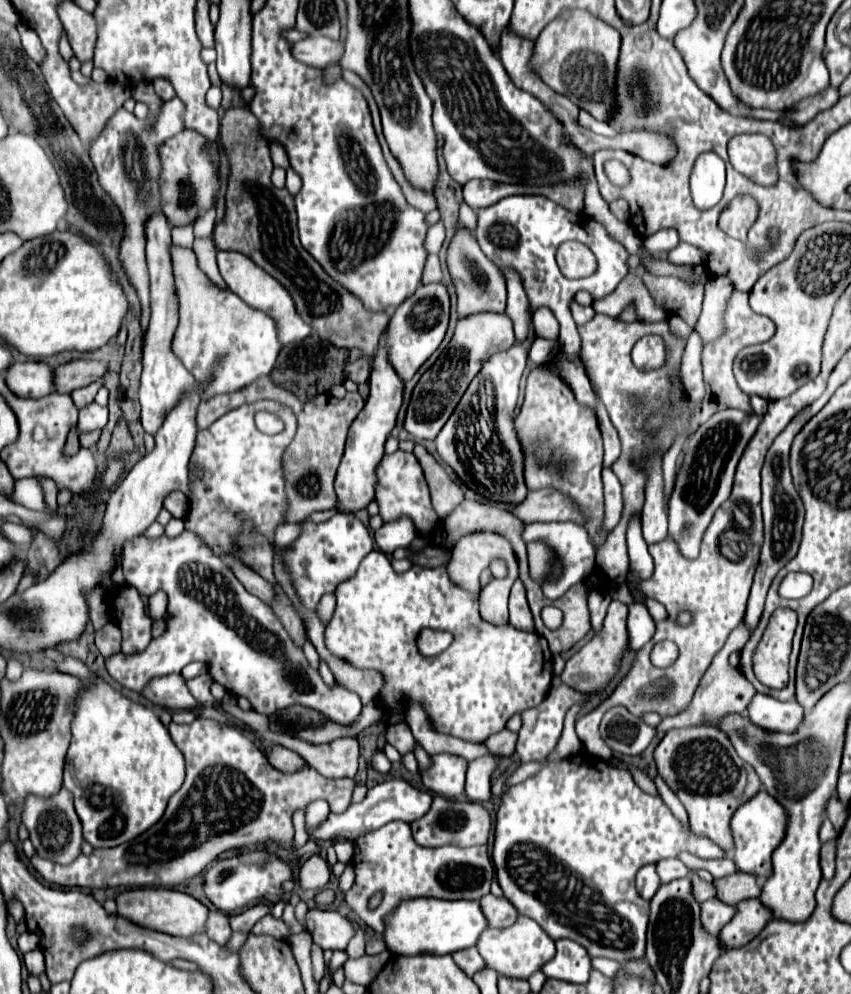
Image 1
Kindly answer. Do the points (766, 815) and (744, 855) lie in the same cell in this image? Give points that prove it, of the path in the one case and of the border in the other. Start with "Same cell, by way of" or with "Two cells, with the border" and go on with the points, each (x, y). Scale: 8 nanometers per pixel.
Same cell, by way of (756, 846)

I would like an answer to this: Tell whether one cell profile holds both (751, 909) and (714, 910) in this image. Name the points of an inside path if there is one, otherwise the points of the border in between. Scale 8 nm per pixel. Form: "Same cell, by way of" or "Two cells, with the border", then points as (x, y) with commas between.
Two cells, with the border (719, 935), (719, 932), (725, 927), (725, 924), (728, 924), (733, 919), (733, 916), (735, 916), (735, 914), (737, 913), (736, 905)

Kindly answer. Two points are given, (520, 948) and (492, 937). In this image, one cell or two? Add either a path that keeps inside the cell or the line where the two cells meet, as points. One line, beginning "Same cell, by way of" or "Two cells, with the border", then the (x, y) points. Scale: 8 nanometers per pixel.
Same cell, by way of (506, 942)

